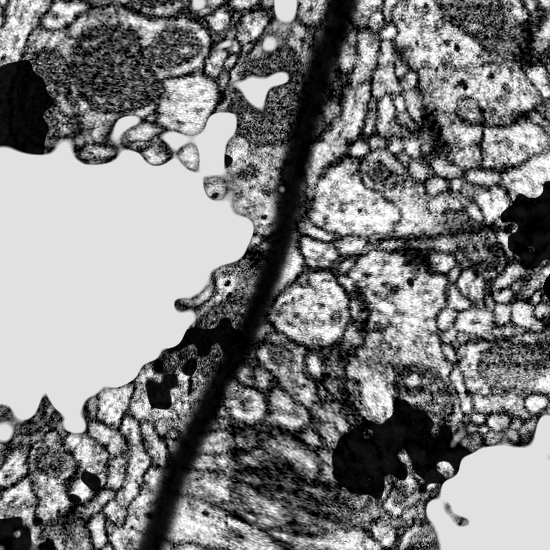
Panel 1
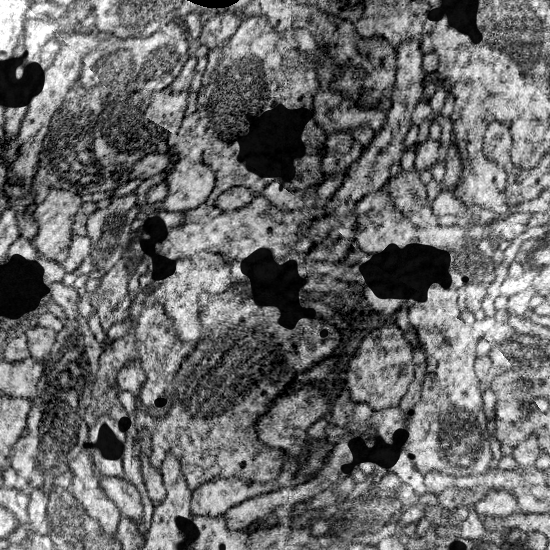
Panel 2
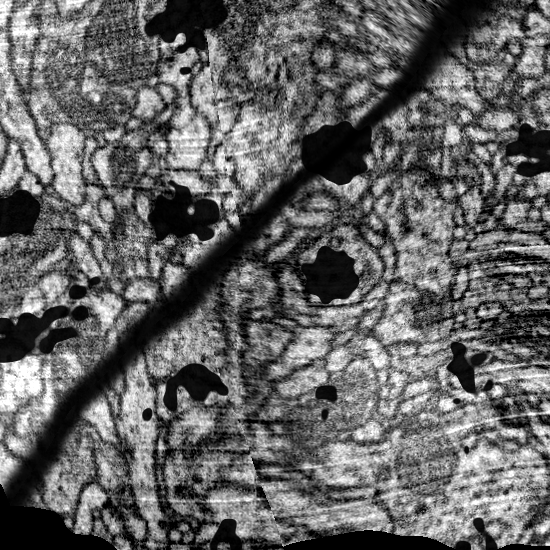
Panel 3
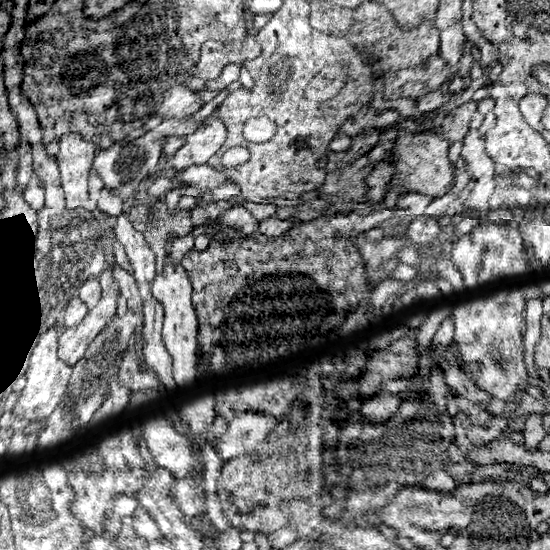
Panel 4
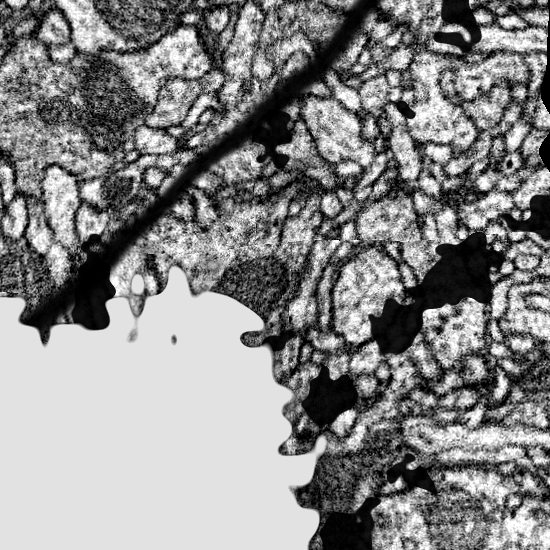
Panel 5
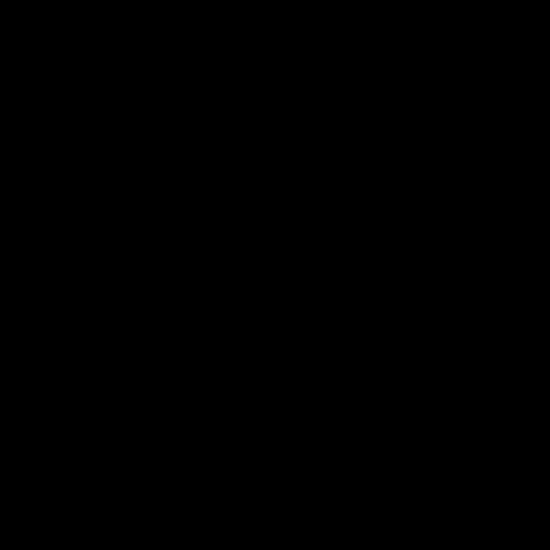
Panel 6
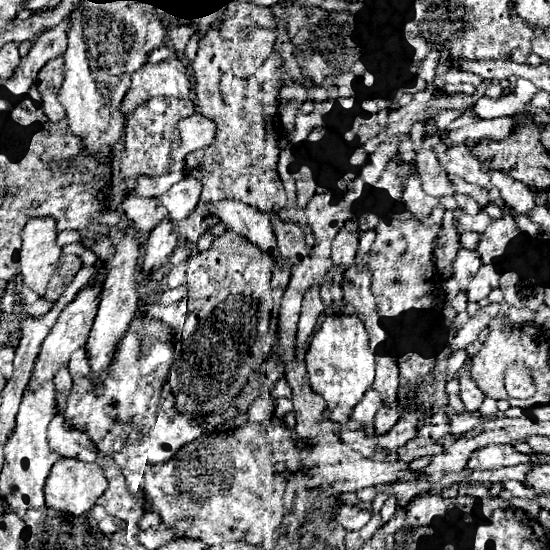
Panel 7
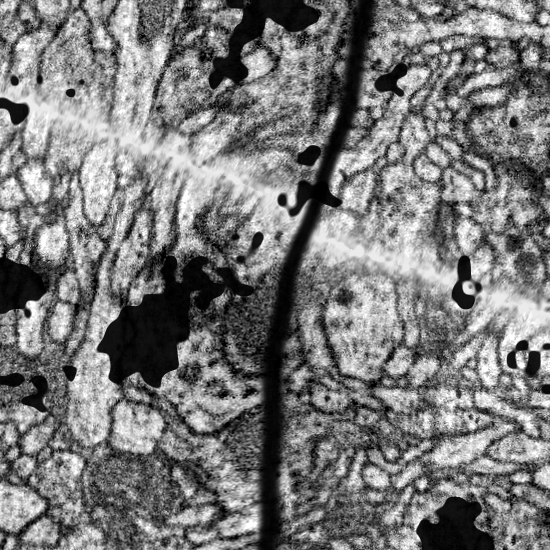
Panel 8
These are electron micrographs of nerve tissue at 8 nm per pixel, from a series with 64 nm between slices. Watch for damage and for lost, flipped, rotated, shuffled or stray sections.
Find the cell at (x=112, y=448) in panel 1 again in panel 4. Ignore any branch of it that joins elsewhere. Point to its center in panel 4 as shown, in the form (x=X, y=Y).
(x=169, y=449)

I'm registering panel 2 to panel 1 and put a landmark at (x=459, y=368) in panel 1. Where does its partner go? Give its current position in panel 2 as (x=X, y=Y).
(x=491, y=401)

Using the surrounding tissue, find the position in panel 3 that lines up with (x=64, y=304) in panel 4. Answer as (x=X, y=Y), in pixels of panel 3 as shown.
(x=24, y=291)

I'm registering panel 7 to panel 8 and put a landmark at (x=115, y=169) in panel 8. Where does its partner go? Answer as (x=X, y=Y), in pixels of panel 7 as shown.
(x=62, y=240)

